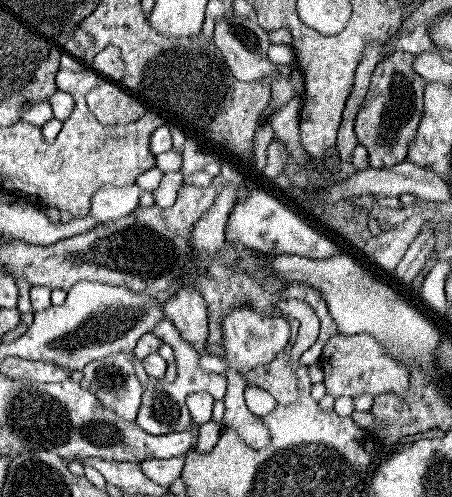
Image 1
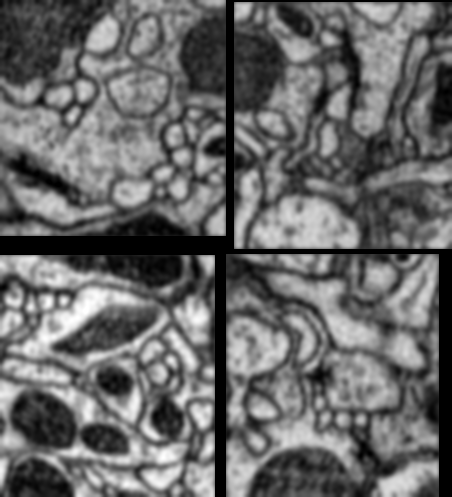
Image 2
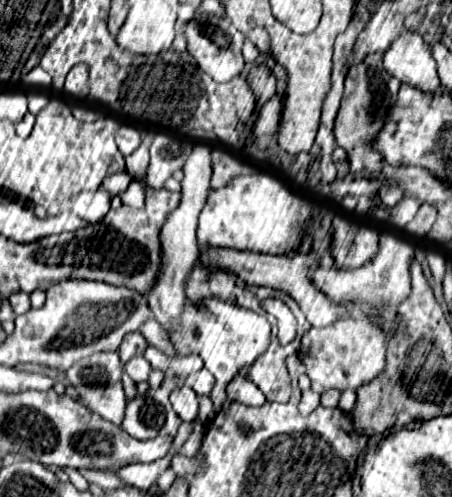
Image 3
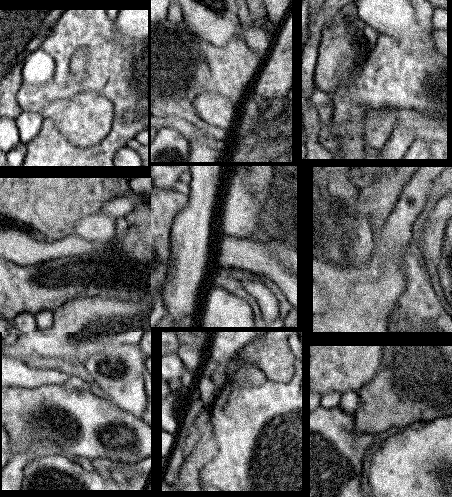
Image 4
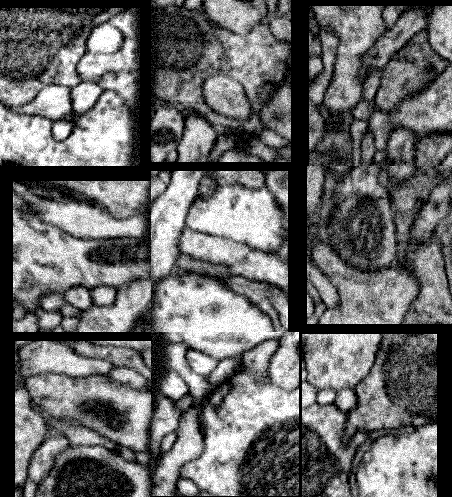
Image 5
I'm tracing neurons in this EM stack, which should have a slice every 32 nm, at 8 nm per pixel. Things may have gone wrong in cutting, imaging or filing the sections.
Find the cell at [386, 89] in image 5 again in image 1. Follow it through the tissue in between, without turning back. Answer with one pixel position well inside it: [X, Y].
[391, 114]

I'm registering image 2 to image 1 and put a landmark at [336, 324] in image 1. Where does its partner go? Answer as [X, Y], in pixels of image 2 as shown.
[334, 340]

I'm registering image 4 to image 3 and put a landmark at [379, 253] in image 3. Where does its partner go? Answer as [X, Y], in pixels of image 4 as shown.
[374, 248]

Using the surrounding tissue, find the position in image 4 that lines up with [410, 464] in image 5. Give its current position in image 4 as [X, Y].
[422, 461]

